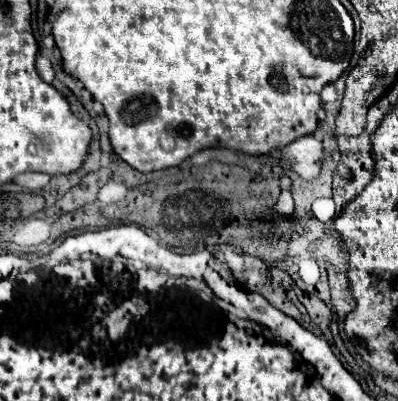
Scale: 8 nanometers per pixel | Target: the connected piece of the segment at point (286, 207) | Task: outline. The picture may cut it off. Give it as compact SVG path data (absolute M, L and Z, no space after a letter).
M288 188L281 191L278 203L276 203L276 211L282 213L282 215L292 215L292 211L294 211L294 201Z

